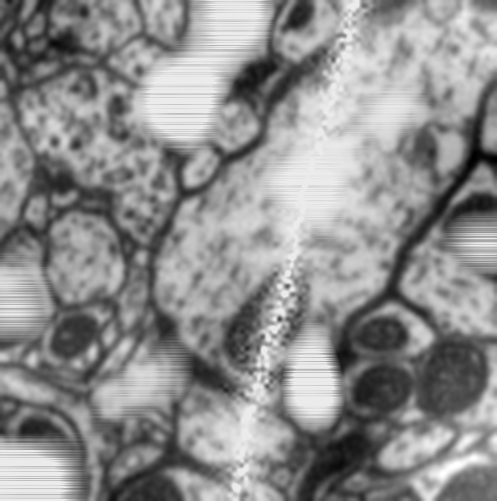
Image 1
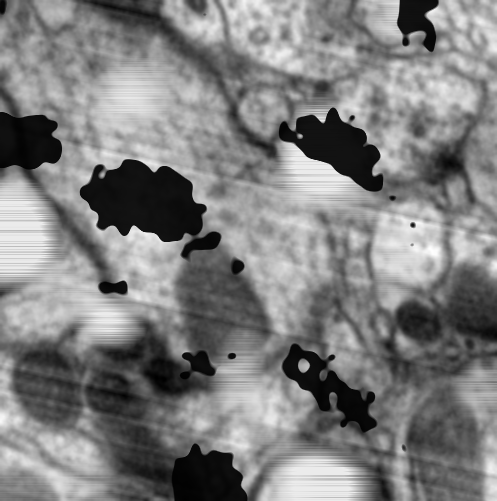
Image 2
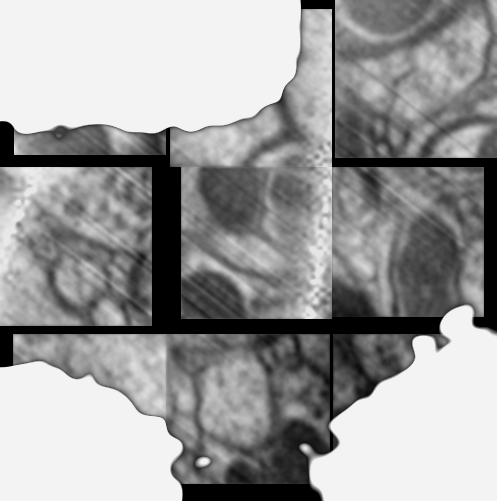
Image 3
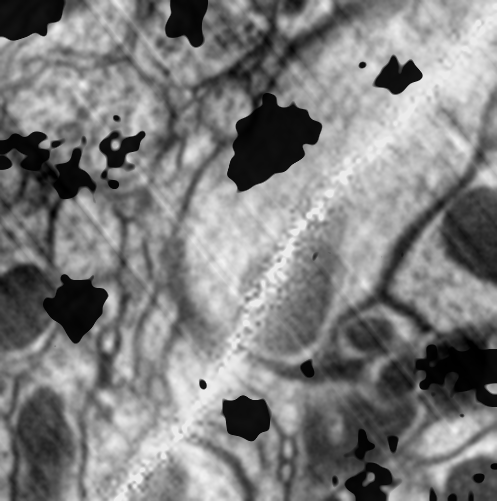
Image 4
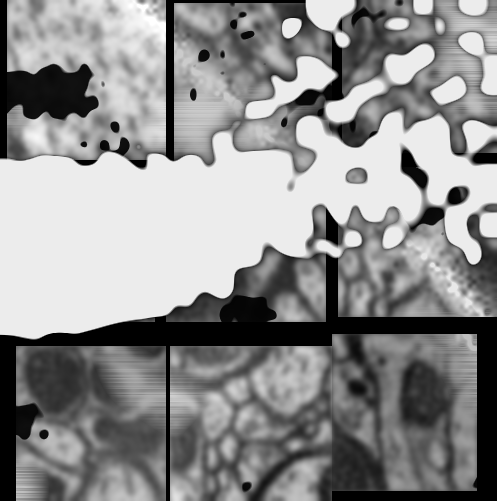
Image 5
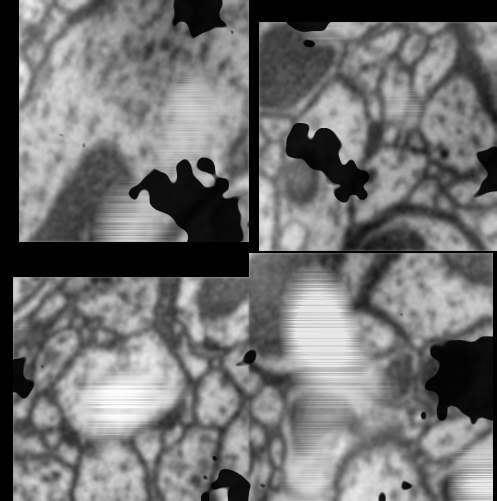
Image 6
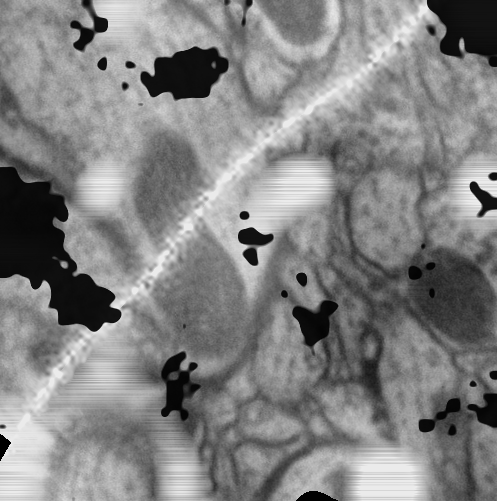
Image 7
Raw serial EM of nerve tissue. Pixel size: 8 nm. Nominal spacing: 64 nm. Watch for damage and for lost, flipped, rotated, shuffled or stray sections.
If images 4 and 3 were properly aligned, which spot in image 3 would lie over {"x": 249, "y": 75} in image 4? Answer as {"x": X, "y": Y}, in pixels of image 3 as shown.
{"x": 56, "y": 238}

